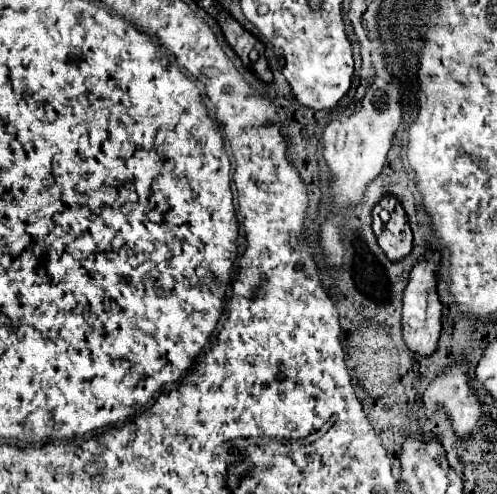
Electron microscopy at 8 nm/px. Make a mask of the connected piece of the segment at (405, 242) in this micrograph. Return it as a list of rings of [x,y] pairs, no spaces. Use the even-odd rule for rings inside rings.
[[[391,195],[383,197],[373,209],[373,233],[389,261],[397,263],[411,253],[413,235],[407,215],[399,201]]]

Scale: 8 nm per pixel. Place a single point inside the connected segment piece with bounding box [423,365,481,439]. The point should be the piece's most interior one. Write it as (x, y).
(450, 392)

